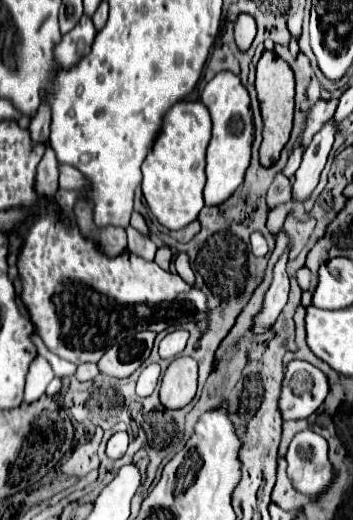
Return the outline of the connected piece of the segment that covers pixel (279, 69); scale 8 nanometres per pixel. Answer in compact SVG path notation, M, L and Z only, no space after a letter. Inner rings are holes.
M263 52L261 60L257 62L255 88L257 88L257 98L259 98L261 116L263 116L263 142L259 148L259 160L261 160L261 166L271 166L273 162L277 162L283 146L287 144L291 124L293 124L295 80L293 80L293 72L289 64L273 52Z

